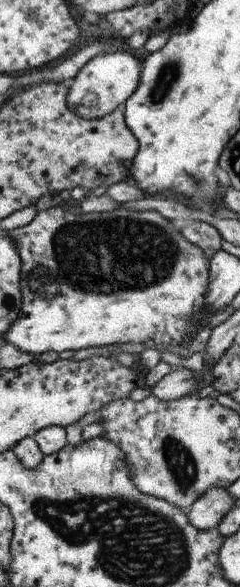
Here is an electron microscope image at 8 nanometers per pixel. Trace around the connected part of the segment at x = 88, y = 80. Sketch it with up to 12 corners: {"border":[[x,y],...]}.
{"border":[[95,56],[72,80],[84,119],[122,108],[140,84],[140,58]]}

